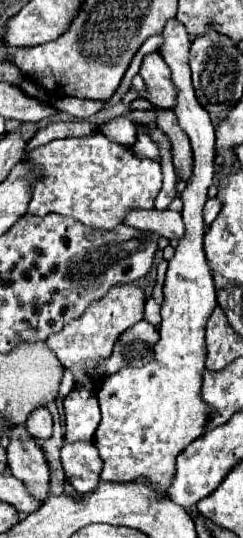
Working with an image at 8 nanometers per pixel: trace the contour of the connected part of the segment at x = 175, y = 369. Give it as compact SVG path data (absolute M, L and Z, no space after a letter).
M174 18L166 24L164 46L160 56L172 70L174 86L178 88L178 106L174 114L188 134L194 150L194 178L186 184L180 198L184 202L182 218L186 236L178 242L176 256L168 262L164 282L164 304L160 322L160 340L156 342L154 360L144 368L122 368L120 372L104 378L98 400L102 408L102 422L94 434L94 446L104 460L104 482L134 482L144 478L150 488L164 498L170 478L174 478L176 456L196 438L204 434L210 406L202 400L202 374L206 370L206 320L216 306L216 290L210 266L204 256L204 220L202 206L208 200L208 188L214 178L214 126L208 112L198 104L190 80L188 64L188 34L186 28Z

